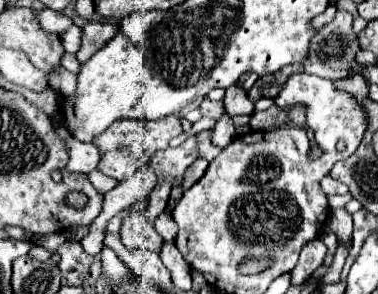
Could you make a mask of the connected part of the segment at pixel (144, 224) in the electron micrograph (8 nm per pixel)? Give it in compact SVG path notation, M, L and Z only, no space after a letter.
M148 205L134 209L124 217L122 227L120 227L120 239L126 247L130 249L150 249L156 251L160 249L160 235L154 231L154 225L146 219L146 209Z

